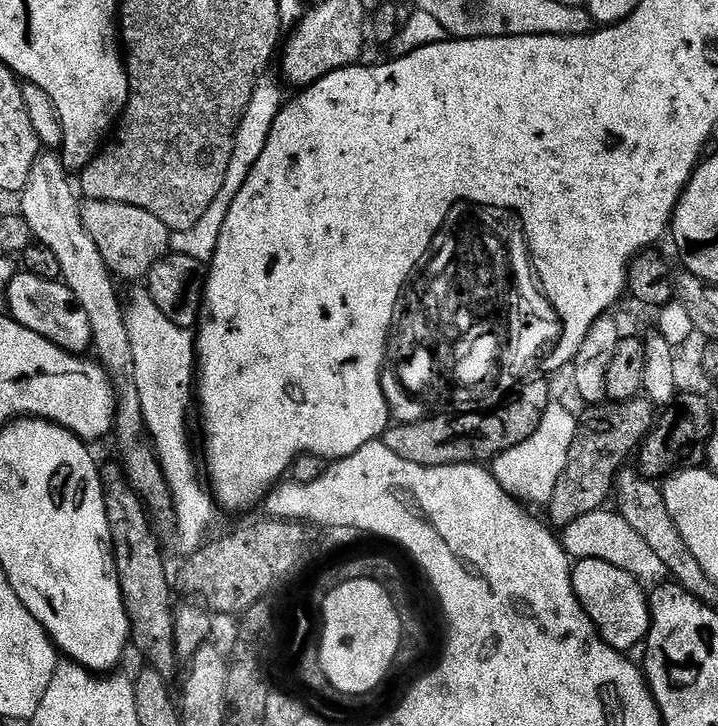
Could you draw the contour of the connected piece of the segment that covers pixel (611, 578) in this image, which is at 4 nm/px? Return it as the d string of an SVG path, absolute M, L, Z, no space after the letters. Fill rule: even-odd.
M582 559L573 565L572 585L580 604L612 649L628 654L647 639L652 625L650 596L636 576L601 559Z

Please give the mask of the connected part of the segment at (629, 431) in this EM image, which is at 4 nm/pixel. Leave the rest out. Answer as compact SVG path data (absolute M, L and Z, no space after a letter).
M647 398L605 402L587 409L577 423L566 470L562 470L562 478L558 478L558 486L554 486L554 494L546 505L548 516L557 524L557 529L562 530L574 522L574 518L582 518L582 514L599 512L607 505L604 504L607 500L609 503L617 472L629 463L628 455L637 451L654 427L652 411L654 405Z

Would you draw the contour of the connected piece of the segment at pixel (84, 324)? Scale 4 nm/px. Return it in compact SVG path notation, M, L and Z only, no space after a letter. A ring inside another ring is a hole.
M25 270L17 271L8 287L7 311L13 320L42 334L42 338L54 342L66 352L84 354L92 347L90 318L76 301L76 295L60 280L47 280Z

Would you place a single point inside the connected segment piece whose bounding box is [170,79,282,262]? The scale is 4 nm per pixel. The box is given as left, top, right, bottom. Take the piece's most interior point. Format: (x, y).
(199, 242)

